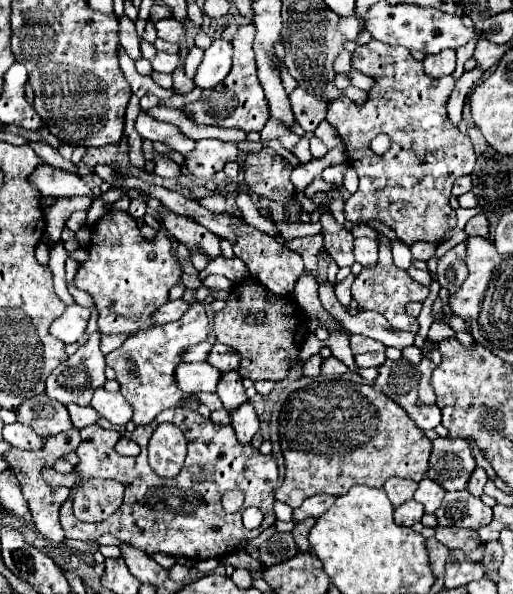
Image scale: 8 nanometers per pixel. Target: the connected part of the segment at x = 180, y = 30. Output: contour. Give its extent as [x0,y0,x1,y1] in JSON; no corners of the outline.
[154,19,186,43]

